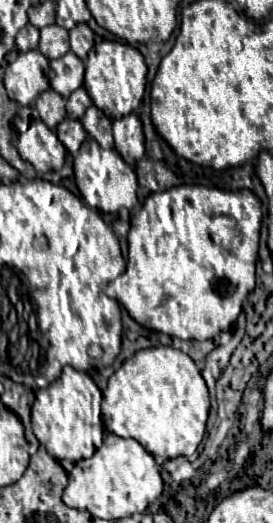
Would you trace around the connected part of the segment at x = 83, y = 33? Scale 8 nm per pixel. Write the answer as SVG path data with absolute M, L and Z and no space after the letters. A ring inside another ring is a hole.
M80 23L76 25L72 31L70 31L70 49L84 61L88 51L92 49L94 45L94 33L90 31L90 27L86 23Z

